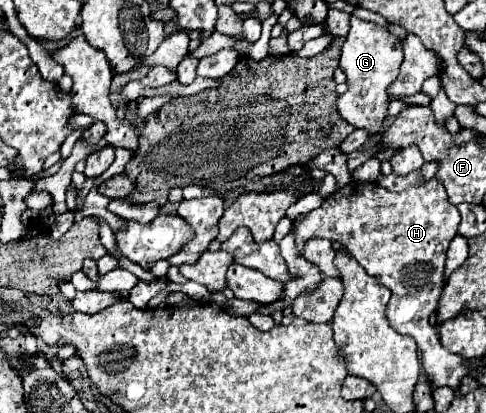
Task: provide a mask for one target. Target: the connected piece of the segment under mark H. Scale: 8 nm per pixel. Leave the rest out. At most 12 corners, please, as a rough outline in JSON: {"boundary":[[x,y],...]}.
{"boundary":[[436,178],[350,182],[294,224],[384,284],[434,386],[470,372],[428,324],[460,212]]}

